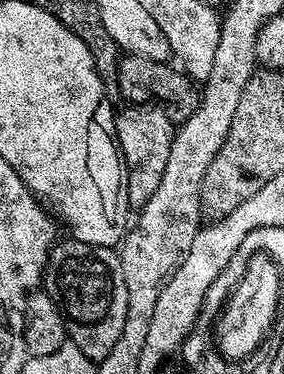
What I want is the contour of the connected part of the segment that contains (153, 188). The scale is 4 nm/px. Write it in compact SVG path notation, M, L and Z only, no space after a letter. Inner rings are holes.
M127 104L124 107L120 114L118 111L114 115L113 134L119 144L119 153L123 156L128 203L132 207L142 208L153 196L153 192L157 192L157 184L161 184L165 164L169 164L169 152L177 126L171 123L167 115L170 113L162 105Z

